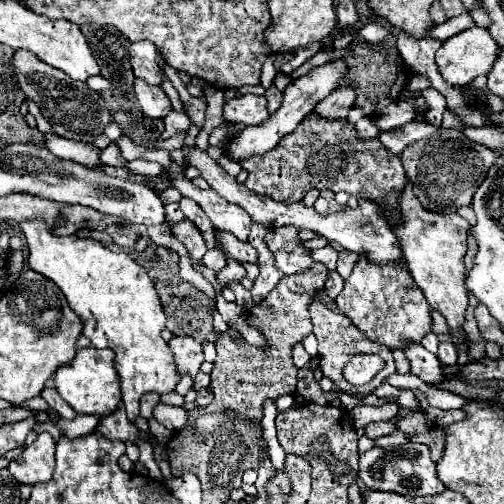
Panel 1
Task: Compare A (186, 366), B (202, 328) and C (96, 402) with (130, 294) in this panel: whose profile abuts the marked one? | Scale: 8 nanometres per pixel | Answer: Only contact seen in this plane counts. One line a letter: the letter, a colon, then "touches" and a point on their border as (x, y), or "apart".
A: touches (174, 358)
B: touches (154, 288)
C: touches (114, 367)

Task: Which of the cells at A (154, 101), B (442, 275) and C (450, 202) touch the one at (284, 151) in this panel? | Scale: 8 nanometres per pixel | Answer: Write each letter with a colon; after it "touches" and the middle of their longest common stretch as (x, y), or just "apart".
A: apart
B: touches (399, 201)
C: touches (404, 170)

